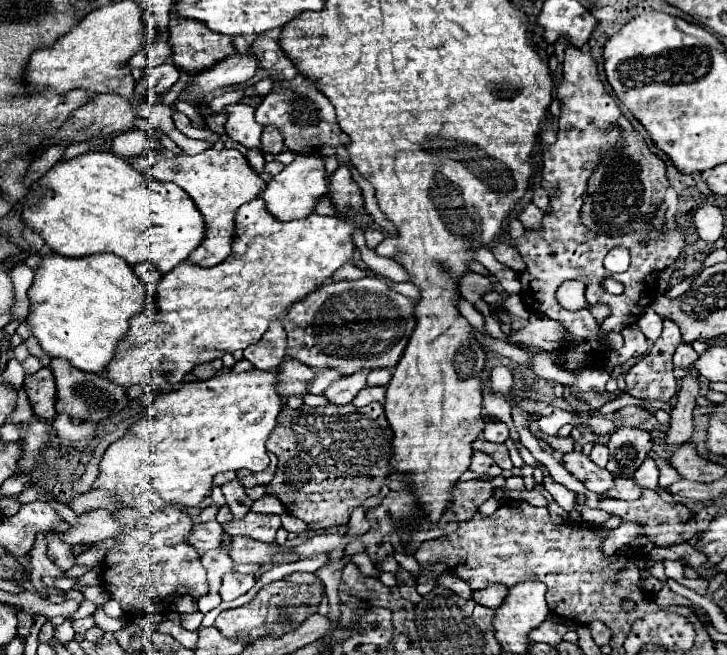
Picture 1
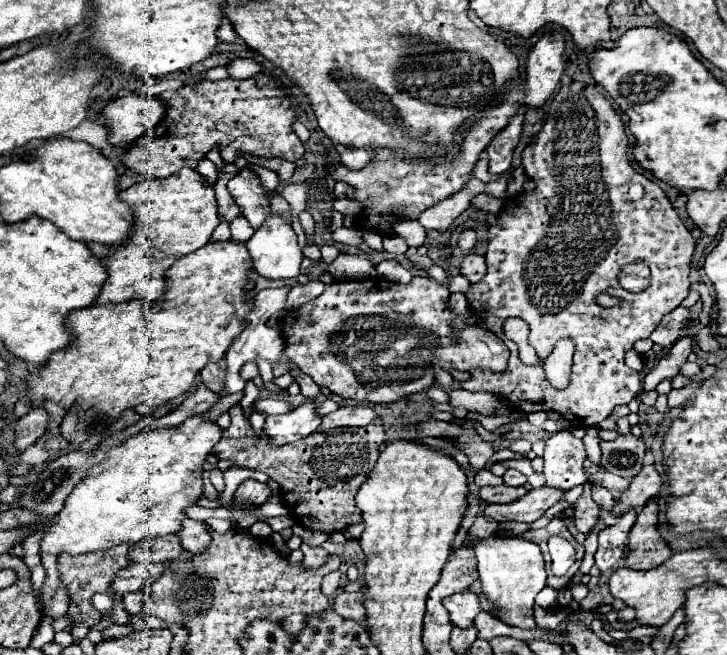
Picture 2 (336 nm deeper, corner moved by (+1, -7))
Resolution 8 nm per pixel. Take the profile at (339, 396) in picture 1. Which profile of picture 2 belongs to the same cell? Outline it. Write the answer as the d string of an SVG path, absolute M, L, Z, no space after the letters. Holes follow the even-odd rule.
M303 403L295 411L283 413L283 415L273 415L265 419L263 431L269 437L269 443L275 447L289 445L297 439L303 439L311 435L319 427L321 419L317 417L315 403Z

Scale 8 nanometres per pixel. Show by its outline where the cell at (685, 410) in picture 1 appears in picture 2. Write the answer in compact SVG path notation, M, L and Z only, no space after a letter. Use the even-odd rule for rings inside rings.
M655 465L644 466L641 473L637 473L631 479L631 487L617 497L615 509L611 509L611 513L621 517L631 509L639 509L649 499L653 499L659 493L659 489L661 489L661 477L659 477Z

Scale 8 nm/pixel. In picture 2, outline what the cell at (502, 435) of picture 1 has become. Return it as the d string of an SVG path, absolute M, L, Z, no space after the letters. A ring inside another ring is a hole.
M507 469L507 473L503 475L503 483L511 485L511 487L519 487L519 485L527 483L527 477L515 469Z

